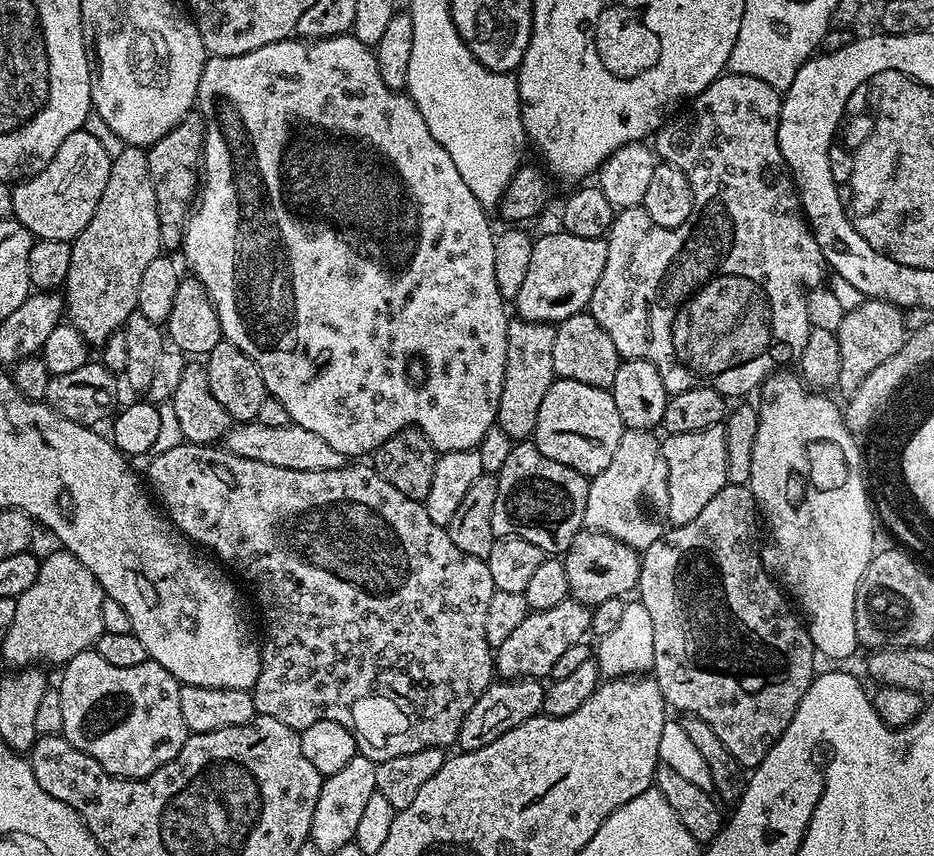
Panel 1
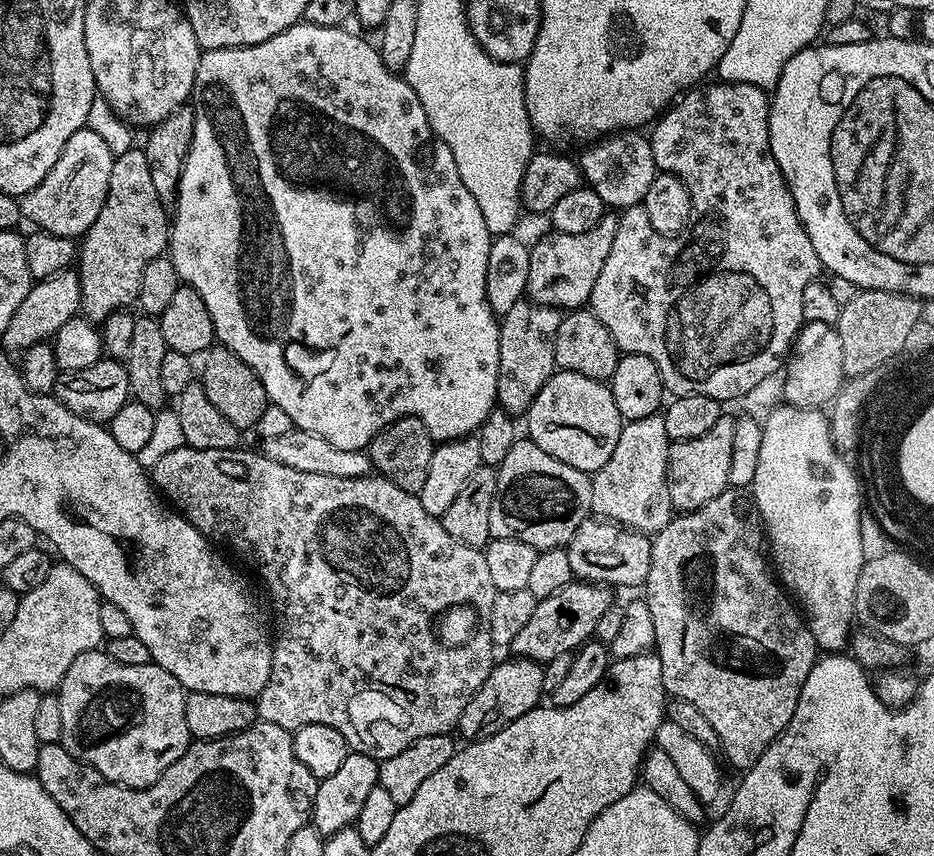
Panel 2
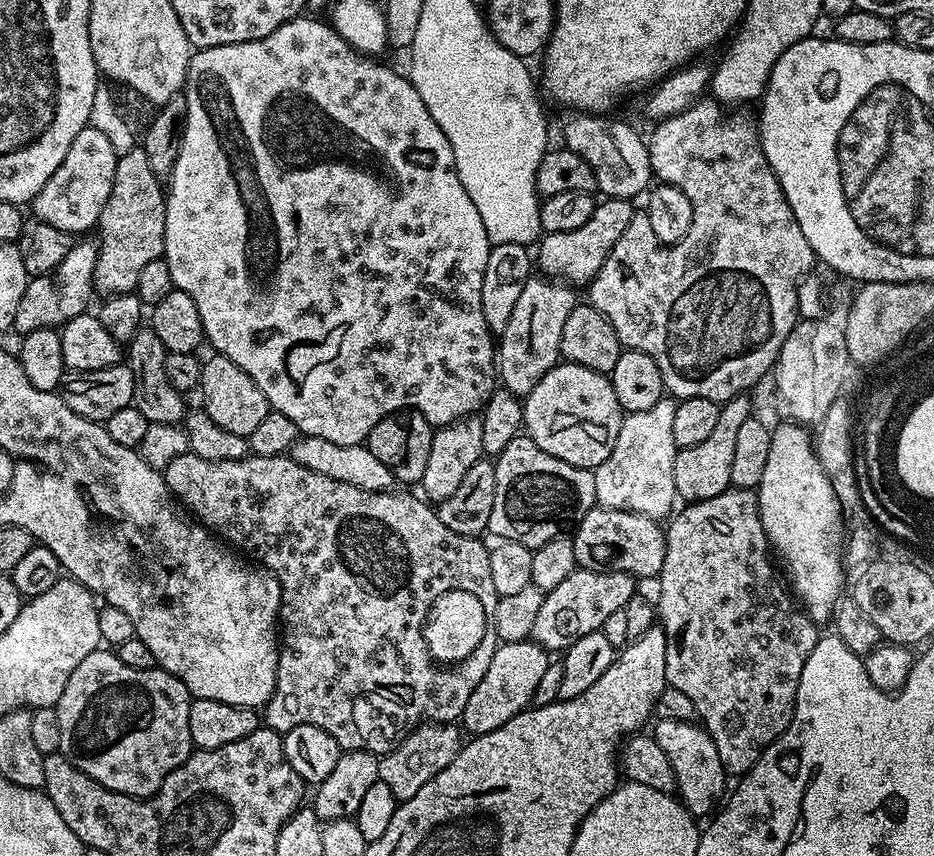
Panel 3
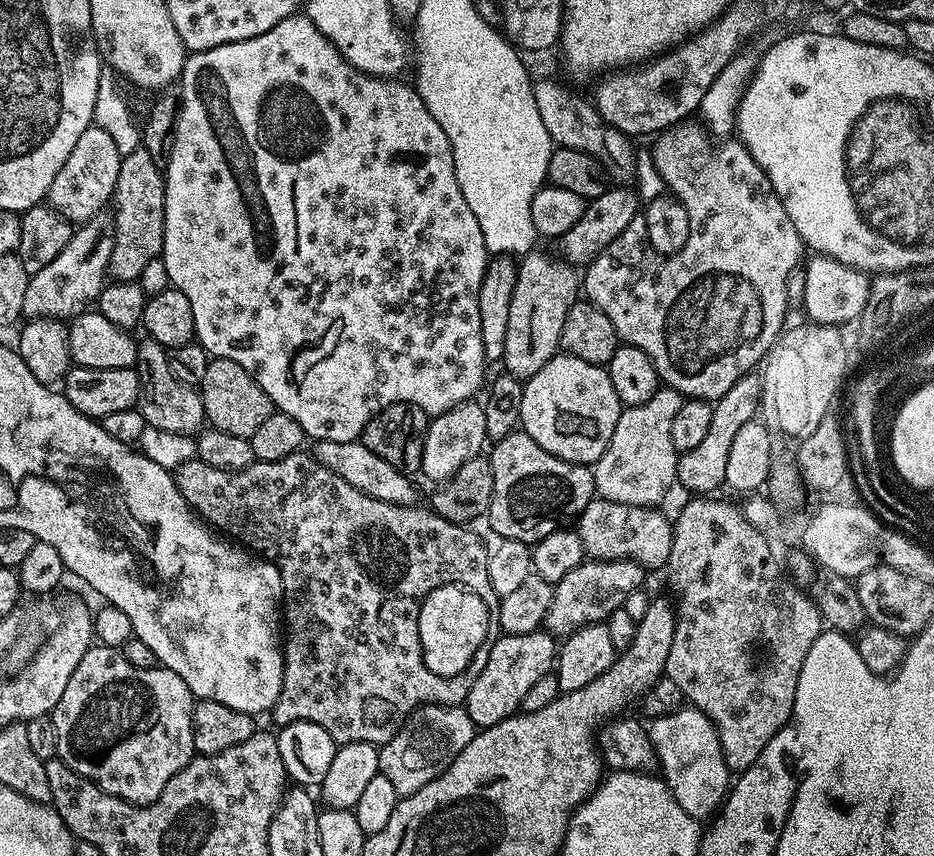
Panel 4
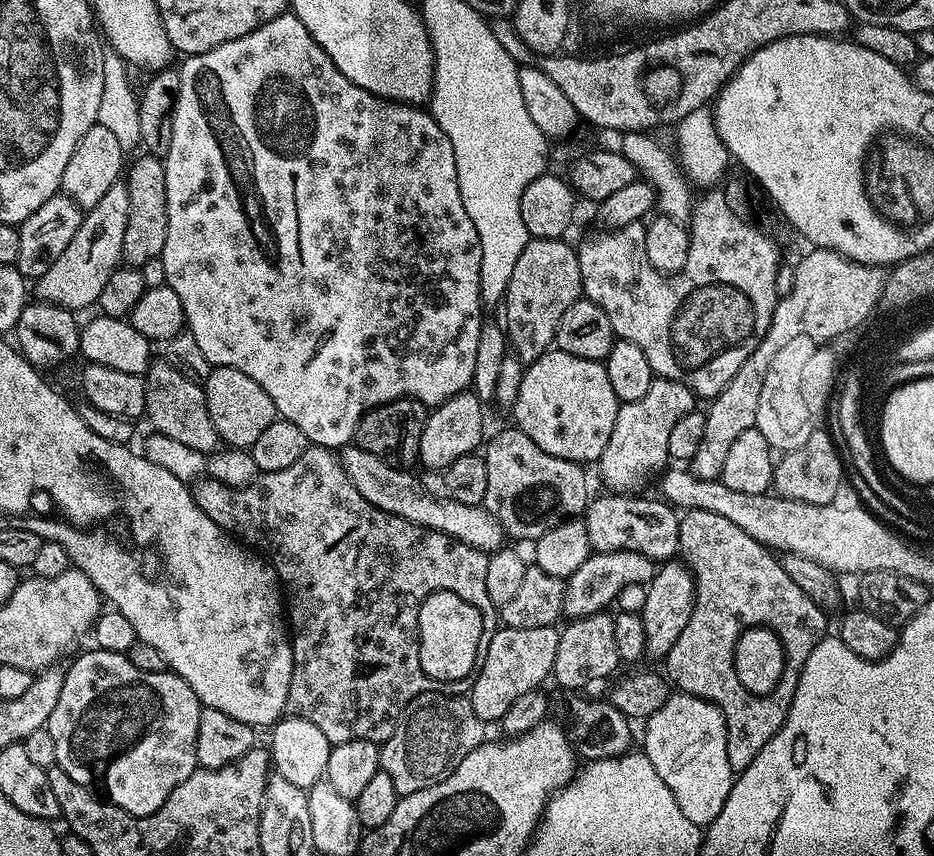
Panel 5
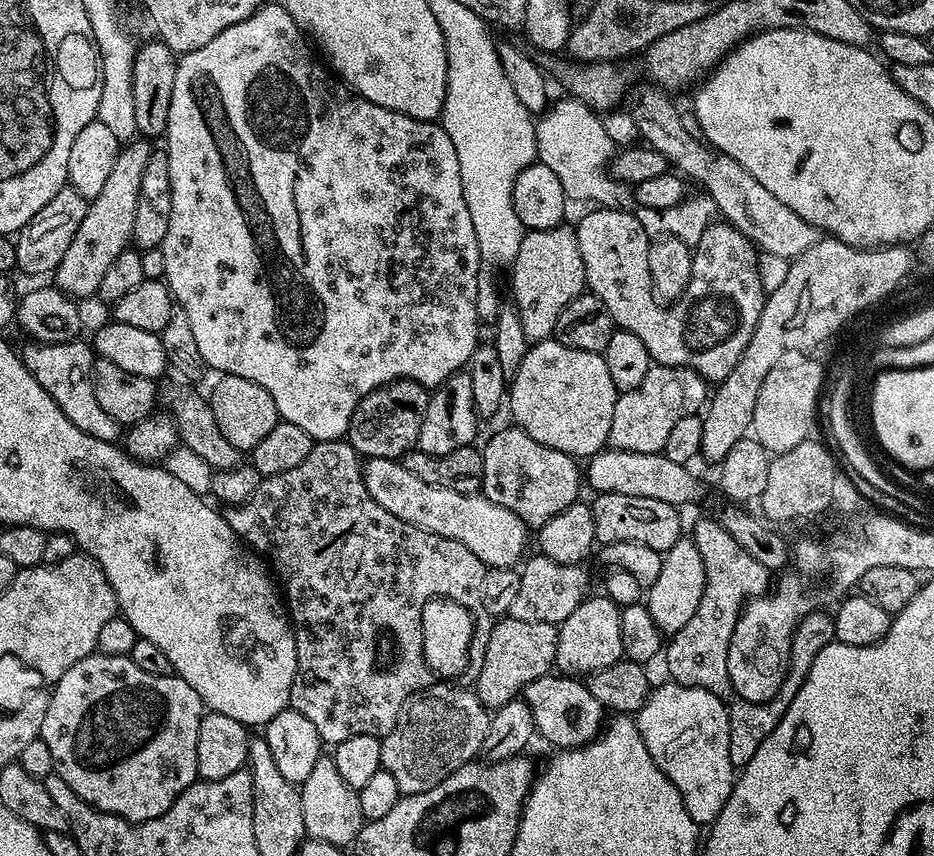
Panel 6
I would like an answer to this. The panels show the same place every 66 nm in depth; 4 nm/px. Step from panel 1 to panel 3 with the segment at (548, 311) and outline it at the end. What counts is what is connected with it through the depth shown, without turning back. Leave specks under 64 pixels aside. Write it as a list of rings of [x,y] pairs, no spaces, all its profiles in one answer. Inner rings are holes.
[[[605,197],[597,203],[589,222],[577,230],[545,233],[536,248],[538,250],[536,264],[539,271],[543,275],[561,278],[572,284],[589,283],[601,269],[618,238],[622,238],[622,230],[630,226],[633,211],[634,204],[631,199],[618,200]]]

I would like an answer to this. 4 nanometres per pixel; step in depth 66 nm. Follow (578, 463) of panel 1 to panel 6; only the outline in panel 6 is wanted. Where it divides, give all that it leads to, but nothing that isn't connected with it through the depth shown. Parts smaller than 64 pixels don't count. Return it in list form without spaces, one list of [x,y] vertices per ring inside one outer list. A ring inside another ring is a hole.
[[[555,338],[535,341],[529,347],[526,358],[518,366],[516,373],[510,377],[510,387],[506,392],[506,408],[512,411],[515,427],[520,428],[534,442],[542,442],[542,446],[550,446],[559,452],[565,452],[573,458],[589,458],[606,448],[610,434],[610,422],[614,422],[614,402],[617,398],[614,378],[610,378],[610,370],[606,370],[603,355],[598,352],[574,350],[570,346],[562,346]]]

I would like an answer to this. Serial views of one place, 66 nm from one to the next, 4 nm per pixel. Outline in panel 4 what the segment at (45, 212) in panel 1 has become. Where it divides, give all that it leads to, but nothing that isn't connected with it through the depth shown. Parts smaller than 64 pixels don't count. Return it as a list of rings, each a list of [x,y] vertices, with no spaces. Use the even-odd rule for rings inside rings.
[[[95,126],[87,128],[82,138],[78,138],[70,158],[66,158],[62,170],[58,170],[58,178],[54,178],[47,194],[47,203],[66,220],[83,222],[94,218],[109,207],[116,195],[121,159],[118,146],[114,146],[106,130]]]

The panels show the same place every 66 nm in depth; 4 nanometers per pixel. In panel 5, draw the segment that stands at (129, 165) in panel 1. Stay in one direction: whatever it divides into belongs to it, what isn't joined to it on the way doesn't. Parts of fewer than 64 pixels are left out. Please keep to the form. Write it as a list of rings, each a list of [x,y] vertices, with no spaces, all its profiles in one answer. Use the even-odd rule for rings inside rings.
[[[143,154],[136,161],[131,161],[130,171],[126,176],[128,193],[130,194],[130,214],[126,222],[126,238],[122,242],[124,251],[122,260],[128,266],[142,266],[155,256],[163,257],[166,246],[166,226],[168,211],[166,210],[166,174],[164,161],[159,156]]]

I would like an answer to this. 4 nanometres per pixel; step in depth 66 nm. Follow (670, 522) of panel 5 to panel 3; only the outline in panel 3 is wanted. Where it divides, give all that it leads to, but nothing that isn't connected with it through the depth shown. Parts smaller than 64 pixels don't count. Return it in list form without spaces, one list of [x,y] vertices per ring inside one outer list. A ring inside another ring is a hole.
[[[599,506],[591,508],[575,525],[570,539],[574,546],[574,558],[581,569],[624,572],[627,576],[659,577],[662,558],[666,556],[665,529],[657,521],[642,514],[626,510],[610,510]]]

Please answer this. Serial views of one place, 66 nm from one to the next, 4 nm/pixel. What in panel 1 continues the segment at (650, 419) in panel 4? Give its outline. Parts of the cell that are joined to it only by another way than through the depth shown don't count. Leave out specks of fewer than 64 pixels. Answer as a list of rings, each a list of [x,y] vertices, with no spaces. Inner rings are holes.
[[[625,430],[618,450],[614,450],[614,458],[610,458],[610,466],[591,477],[586,494],[585,525],[591,531],[605,532],[610,538],[618,538],[618,542],[637,550],[649,548],[666,531],[662,520],[660,525],[659,518],[651,516],[644,505],[644,500],[656,504],[668,498],[666,462],[660,453],[662,440],[656,435],[652,430]]]

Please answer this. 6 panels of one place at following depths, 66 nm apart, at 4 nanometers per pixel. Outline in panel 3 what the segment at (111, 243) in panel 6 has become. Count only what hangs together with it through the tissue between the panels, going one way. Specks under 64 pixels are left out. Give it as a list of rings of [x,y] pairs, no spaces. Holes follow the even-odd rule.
[[[92,238],[77,239],[72,245],[70,254],[66,254],[66,258],[62,258],[62,262],[53,272],[33,276],[29,279],[26,294],[22,298],[16,315],[14,328],[15,331],[18,330],[17,333],[23,334],[43,328],[59,329],[66,322],[70,322],[70,318],[78,318],[84,312],[89,311],[90,305],[88,303],[91,302],[92,296],[94,297],[94,281],[96,279],[96,266],[100,259],[100,244],[88,239]]]

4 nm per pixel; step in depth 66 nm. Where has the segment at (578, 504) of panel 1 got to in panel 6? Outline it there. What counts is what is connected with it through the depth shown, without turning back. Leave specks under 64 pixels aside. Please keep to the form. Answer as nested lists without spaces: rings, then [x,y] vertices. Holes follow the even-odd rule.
[[[509,426],[501,432],[496,432],[488,440],[488,445],[483,445],[484,461],[482,462],[482,482],[484,487],[482,495],[490,502],[498,506],[506,506],[518,518],[522,518],[529,526],[545,524],[554,514],[562,514],[566,506],[577,503],[580,492],[580,480],[582,484],[582,468],[573,457],[565,452],[554,450],[550,446],[542,446],[542,442],[534,442],[530,434],[526,434],[520,428]]]

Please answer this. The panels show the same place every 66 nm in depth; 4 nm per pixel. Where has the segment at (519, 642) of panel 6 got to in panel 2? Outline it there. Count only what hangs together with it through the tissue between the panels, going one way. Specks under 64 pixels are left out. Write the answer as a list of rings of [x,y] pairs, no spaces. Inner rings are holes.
[[[507,658],[495,665],[492,673],[482,682],[482,686],[466,702],[466,710],[462,710],[458,732],[465,737],[465,741],[481,740],[490,738],[490,734],[498,734],[514,718],[522,718],[530,709],[537,707],[541,703],[540,696],[545,695],[543,688],[543,672],[545,665],[534,660],[525,660],[523,658]]]

